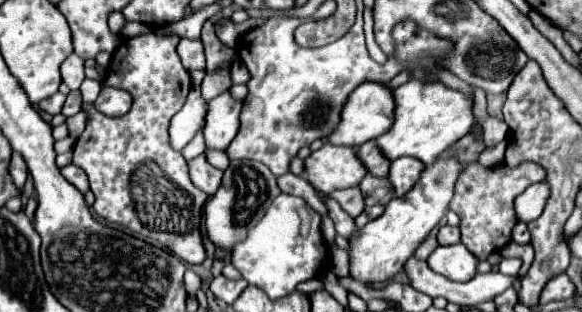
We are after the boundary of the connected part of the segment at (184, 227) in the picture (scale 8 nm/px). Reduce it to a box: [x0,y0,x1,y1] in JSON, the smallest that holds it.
[72,33,208,263]

